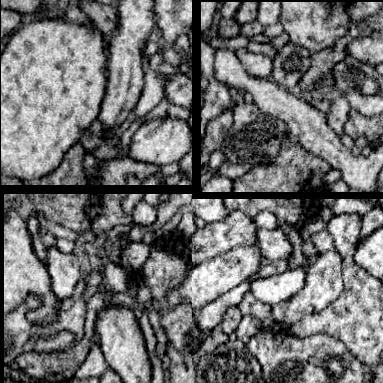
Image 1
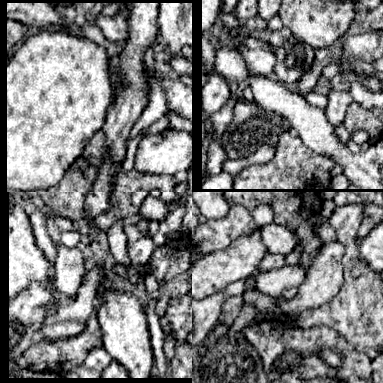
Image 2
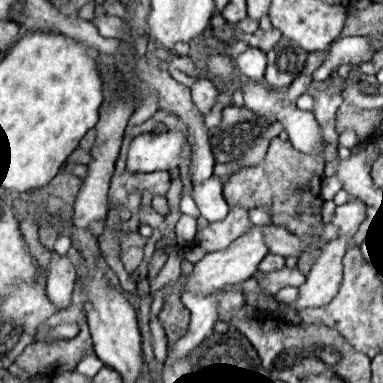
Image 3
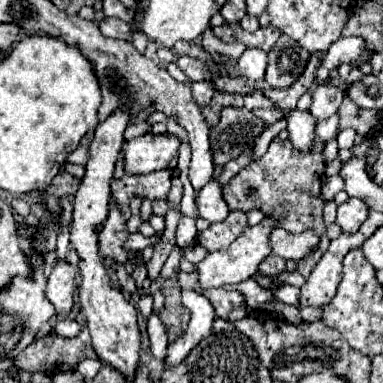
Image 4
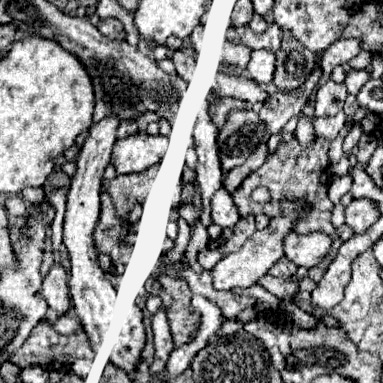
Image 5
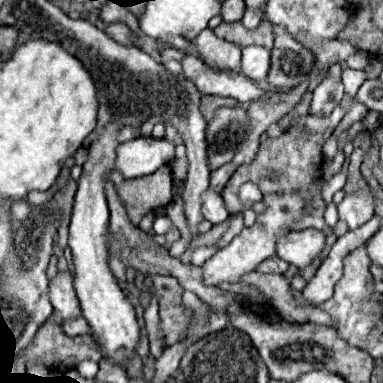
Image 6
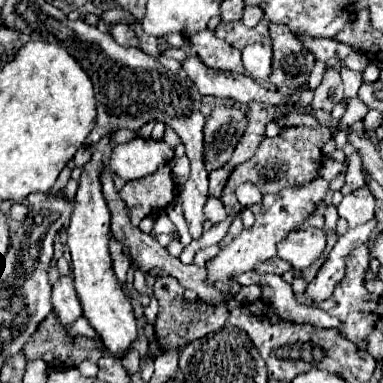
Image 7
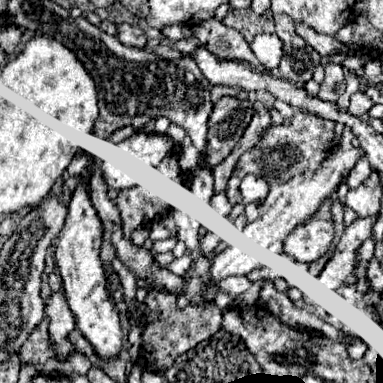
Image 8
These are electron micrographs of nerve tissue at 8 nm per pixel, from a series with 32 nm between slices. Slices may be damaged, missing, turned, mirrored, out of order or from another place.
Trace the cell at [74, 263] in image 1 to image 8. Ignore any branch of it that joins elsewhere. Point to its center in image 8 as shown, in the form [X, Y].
[63, 323]

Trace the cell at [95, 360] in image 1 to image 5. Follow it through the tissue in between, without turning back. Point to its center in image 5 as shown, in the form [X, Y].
[82, 367]

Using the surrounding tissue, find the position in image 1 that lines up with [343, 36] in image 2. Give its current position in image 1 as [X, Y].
[342, 40]

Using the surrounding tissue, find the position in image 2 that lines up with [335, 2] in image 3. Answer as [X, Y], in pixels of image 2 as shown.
[345, 0]

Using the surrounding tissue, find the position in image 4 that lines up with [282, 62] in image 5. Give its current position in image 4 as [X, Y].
[276, 60]

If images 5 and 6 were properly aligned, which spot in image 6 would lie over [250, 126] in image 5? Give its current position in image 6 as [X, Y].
[240, 123]

